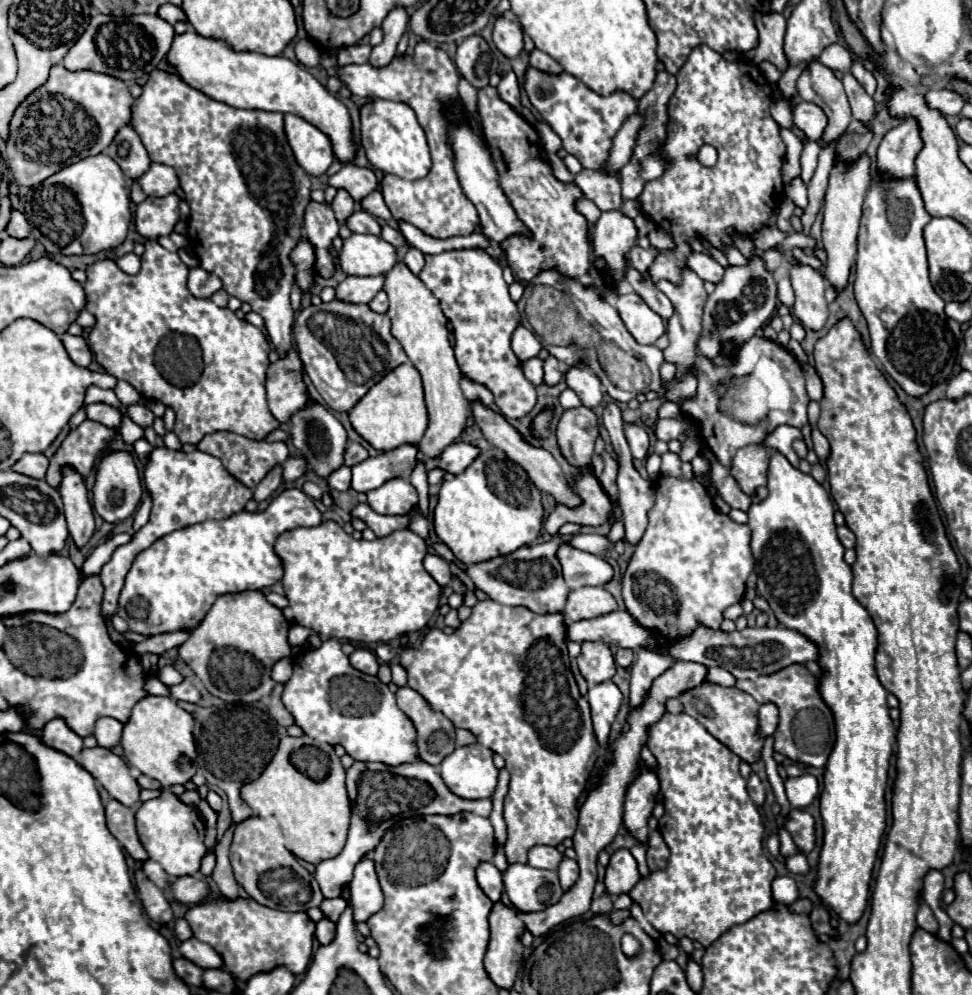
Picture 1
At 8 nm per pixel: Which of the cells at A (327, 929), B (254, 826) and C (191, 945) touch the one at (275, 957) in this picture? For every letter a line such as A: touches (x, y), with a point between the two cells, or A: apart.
A: touches (314, 931)
B: touches (272, 907)
C: touches (211, 947)

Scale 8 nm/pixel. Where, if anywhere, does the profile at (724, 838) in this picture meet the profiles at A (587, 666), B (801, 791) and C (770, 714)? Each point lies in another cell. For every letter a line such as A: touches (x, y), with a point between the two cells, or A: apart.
A: apart
B: apart
C: apart

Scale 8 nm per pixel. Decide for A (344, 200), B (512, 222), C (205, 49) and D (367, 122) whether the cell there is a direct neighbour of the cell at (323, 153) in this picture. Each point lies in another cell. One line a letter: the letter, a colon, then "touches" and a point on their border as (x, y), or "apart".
A: apart
B: apart
C: touches (317, 129)
D: apart

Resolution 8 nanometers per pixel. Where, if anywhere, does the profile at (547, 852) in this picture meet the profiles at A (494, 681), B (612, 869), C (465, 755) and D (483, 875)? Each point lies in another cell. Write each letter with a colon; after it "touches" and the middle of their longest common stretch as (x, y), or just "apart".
A: touches (536, 845)
B: apart
C: apart
D: apart

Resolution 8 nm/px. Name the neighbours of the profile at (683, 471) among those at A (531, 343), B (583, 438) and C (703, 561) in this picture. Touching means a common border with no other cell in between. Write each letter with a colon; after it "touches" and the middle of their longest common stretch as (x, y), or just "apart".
A: apart
B: apart
C: touches (676, 477)

